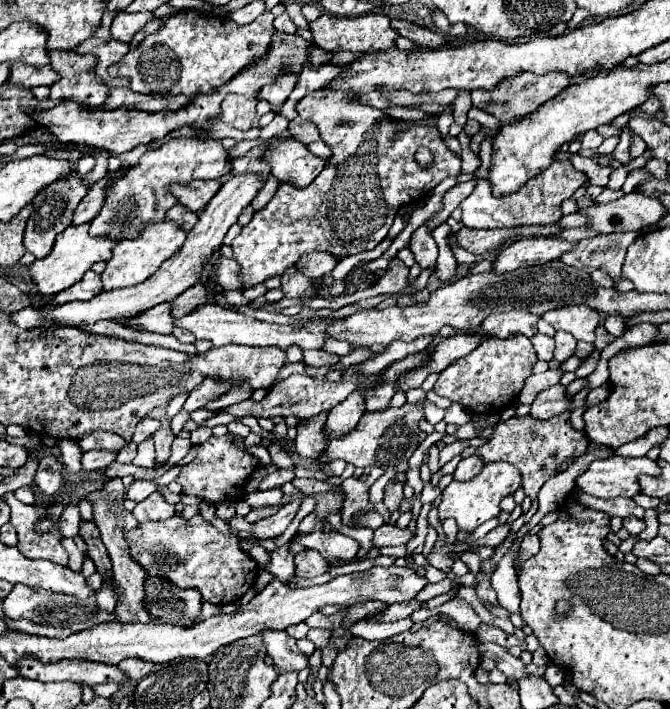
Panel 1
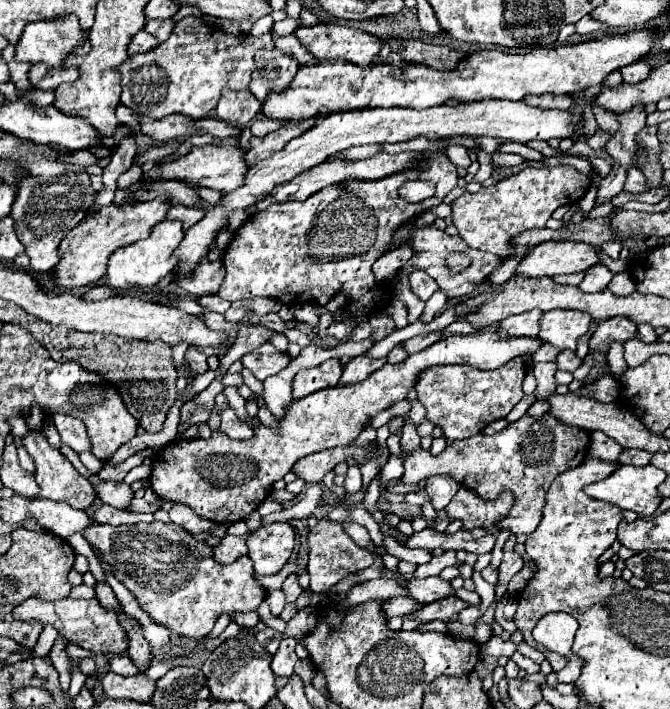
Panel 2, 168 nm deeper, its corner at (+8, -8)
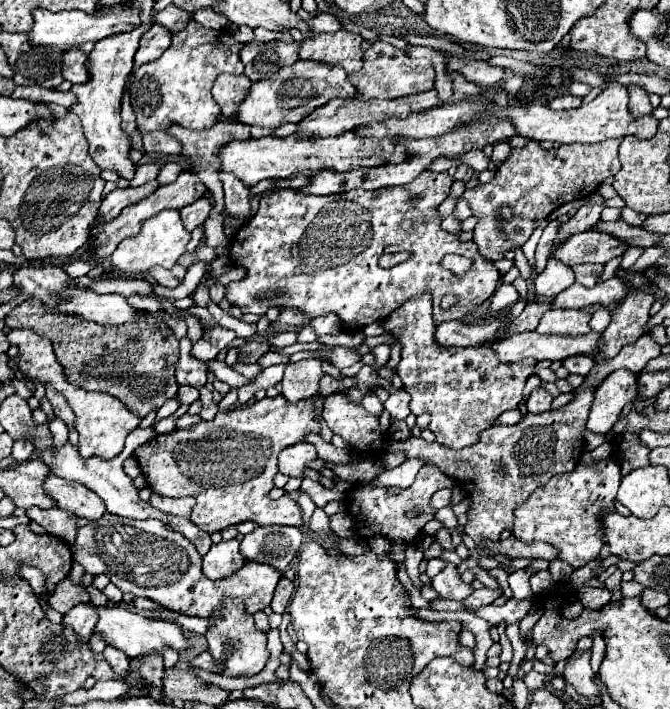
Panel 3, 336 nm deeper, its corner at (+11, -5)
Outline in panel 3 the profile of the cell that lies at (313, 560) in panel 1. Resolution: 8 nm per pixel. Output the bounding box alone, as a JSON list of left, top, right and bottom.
[272,576,294,614]

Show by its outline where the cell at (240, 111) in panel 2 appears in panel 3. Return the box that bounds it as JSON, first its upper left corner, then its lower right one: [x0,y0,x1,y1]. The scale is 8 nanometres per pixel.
[212,74,252,118]

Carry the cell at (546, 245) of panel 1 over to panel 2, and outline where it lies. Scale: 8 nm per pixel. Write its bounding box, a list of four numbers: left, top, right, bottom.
[517,241,597,277]

